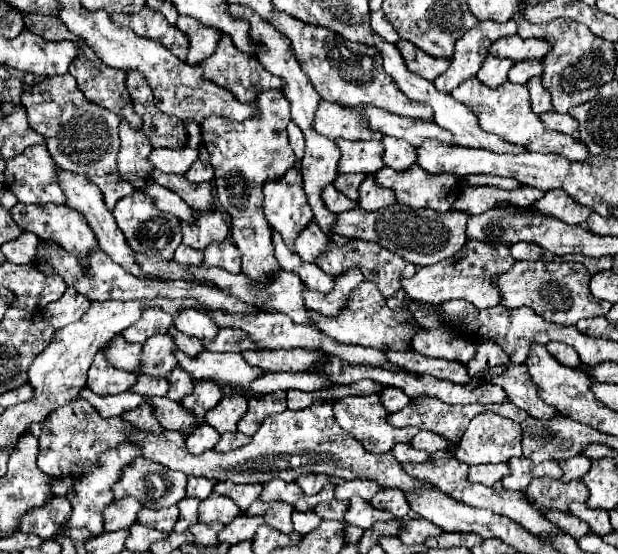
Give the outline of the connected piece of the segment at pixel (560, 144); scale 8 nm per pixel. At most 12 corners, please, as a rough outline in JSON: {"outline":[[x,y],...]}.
{"outline":[[477,78],[451,96],[483,130],[527,152],[573,162],[587,146],[547,130],[531,110],[527,86],[491,90]]}

